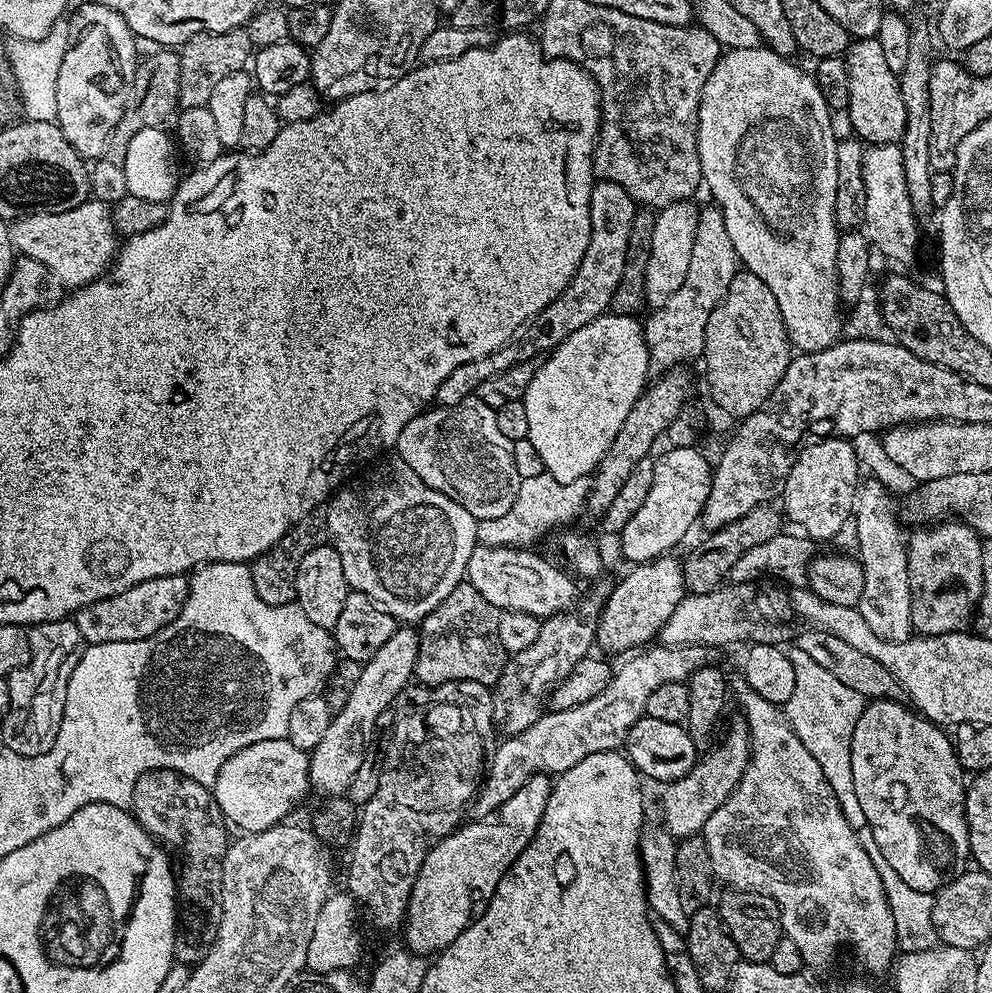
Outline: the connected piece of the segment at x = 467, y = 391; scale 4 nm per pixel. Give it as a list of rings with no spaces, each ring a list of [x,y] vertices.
[[[609,180],[599,181],[592,189],[590,202],[590,246],[586,246],[586,254],[566,290],[562,290],[562,294],[546,306],[546,310],[538,313],[515,339],[494,350],[494,354],[486,354],[486,358],[474,358],[458,366],[458,370],[450,373],[442,381],[442,386],[438,386],[435,403],[441,408],[458,406],[458,402],[476,395],[478,386],[482,386],[486,378],[494,378],[494,374],[502,374],[502,370],[510,370],[510,366],[518,366],[518,362],[536,360],[570,338],[574,330],[582,330],[582,326],[594,322],[594,318],[605,315],[610,309],[610,298],[614,298],[614,286],[618,286],[618,278],[622,278],[622,266],[626,266],[626,246],[630,242],[630,226],[637,207],[636,201],[622,190],[622,186]]]

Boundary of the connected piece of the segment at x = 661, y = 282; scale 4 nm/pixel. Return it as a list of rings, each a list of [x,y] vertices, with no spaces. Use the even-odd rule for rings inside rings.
[[[683,200],[659,209],[652,221],[652,237],[650,238],[650,258],[646,262],[646,298],[648,308],[660,308],[678,291],[678,286],[686,282],[686,270],[690,270],[690,250],[694,250],[694,233],[698,230],[700,208],[692,200]]]

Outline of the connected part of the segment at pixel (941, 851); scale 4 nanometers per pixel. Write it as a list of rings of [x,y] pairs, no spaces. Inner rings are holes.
[[[874,700],[865,703],[862,714],[854,726],[854,738],[850,738],[850,770],[854,770],[854,791],[858,794],[858,806],[862,806],[862,814],[866,814],[867,831],[872,833],[872,840],[876,844],[879,859],[883,863],[889,864],[894,870],[894,874],[898,874],[898,878],[902,878],[902,882],[906,882],[906,886],[910,886],[919,892],[935,893],[943,888],[953,876],[957,875],[956,863],[964,859],[967,861],[970,856],[968,824],[965,822],[964,814],[966,773],[956,757],[956,745],[953,737],[949,733],[947,736],[944,732],[947,731],[941,725],[927,720],[926,717],[921,716],[919,712],[909,707],[907,703],[900,700]]]

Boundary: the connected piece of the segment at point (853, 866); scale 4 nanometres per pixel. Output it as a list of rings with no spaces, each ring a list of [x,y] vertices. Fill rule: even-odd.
[[[743,678],[737,679],[737,684],[734,684],[734,696],[735,692],[736,700],[740,703],[741,710],[744,711],[742,719],[748,726],[748,765],[738,782],[738,786],[729,794],[726,802],[722,802],[722,806],[718,806],[718,810],[714,810],[714,814],[710,814],[702,833],[706,850],[710,854],[712,874],[717,879],[719,877],[724,886],[729,889],[741,892],[760,892],[763,896],[774,898],[774,902],[780,911],[780,927],[783,935],[792,939],[794,946],[798,946],[805,965],[809,969],[826,967],[835,958],[836,951],[849,944],[852,947],[853,954],[856,955],[857,962],[866,971],[884,972],[887,968],[889,971],[898,955],[898,949],[896,946],[896,931],[894,930],[894,914],[890,914],[890,902],[886,898],[882,878],[876,869],[877,861],[862,846],[857,829],[852,828],[850,822],[846,822],[846,814],[842,814],[842,808],[838,806],[838,800],[834,798],[834,790],[830,790],[830,782],[826,782],[814,754],[810,754],[810,750],[806,750],[806,746],[802,746],[802,738],[798,738],[798,734],[794,734],[788,717],[784,715],[783,707],[779,704],[766,702],[766,698],[762,698],[762,694],[755,692]]]

